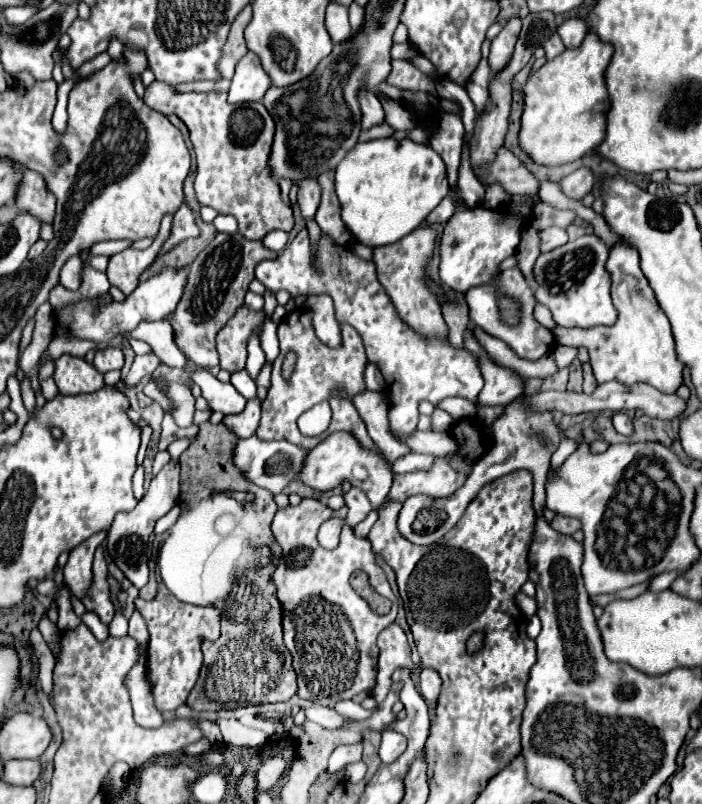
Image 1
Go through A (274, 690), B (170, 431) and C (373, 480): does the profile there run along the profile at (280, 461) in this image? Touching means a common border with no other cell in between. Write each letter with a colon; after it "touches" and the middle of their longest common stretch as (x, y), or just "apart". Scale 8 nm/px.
A: touches (246, 474)
B: apart
C: touches (304, 464)

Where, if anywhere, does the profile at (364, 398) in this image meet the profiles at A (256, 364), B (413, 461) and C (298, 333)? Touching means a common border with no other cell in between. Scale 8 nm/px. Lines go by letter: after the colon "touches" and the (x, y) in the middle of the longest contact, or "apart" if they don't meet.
A: apart
B: touches (400, 456)
C: touches (361, 417)

